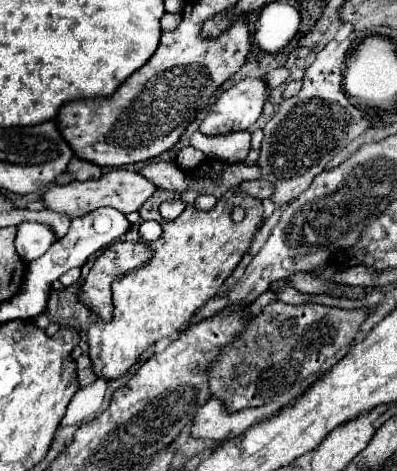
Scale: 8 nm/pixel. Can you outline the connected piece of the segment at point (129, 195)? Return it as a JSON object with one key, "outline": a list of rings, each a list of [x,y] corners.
{"outline":[[[118,168],[118,170],[106,172],[106,174],[104,174],[102,178],[98,178],[98,180],[70,182],[70,184],[64,184],[64,186],[52,186],[52,188],[48,188],[48,190],[42,194],[42,202],[46,204],[48,210],[66,214],[66,216],[72,220],[72,218],[86,216],[86,214],[90,214],[92,210],[102,208],[102,206],[116,208],[116,210],[120,210],[120,212],[124,212],[124,214],[136,212],[154,192],[156,192],[156,186],[154,186],[154,184],[148,184],[148,180],[144,180],[144,176],[140,176],[138,172]]]}

